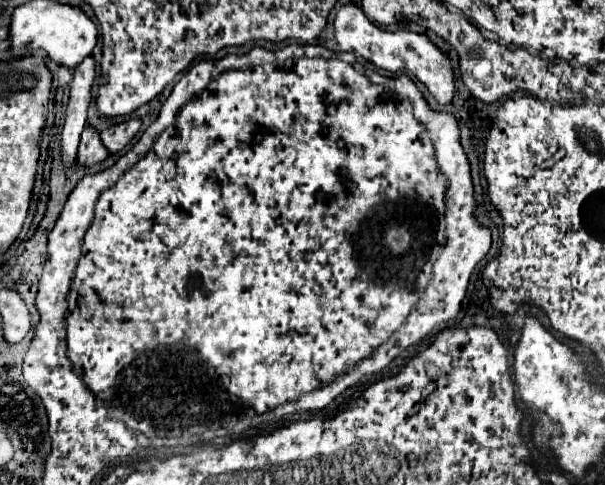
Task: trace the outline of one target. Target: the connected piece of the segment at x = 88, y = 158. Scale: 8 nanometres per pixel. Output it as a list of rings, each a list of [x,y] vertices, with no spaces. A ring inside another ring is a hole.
[[[86,127],[78,147],[78,163],[90,167],[90,165],[106,161],[106,157],[108,157],[108,151],[106,147],[102,147],[100,135],[92,127]]]

